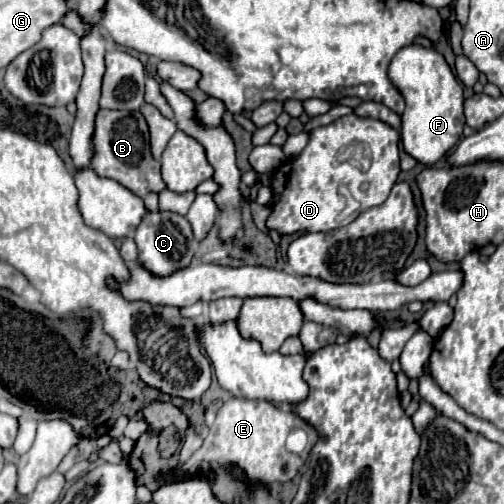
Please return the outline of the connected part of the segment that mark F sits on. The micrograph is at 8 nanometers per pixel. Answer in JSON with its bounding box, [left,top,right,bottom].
[387,44,463,164]

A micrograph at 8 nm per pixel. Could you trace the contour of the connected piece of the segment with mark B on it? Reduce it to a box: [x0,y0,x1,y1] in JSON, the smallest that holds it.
[91,110,165,198]

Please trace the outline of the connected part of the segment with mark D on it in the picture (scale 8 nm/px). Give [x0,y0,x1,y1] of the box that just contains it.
[267,114,399,236]

